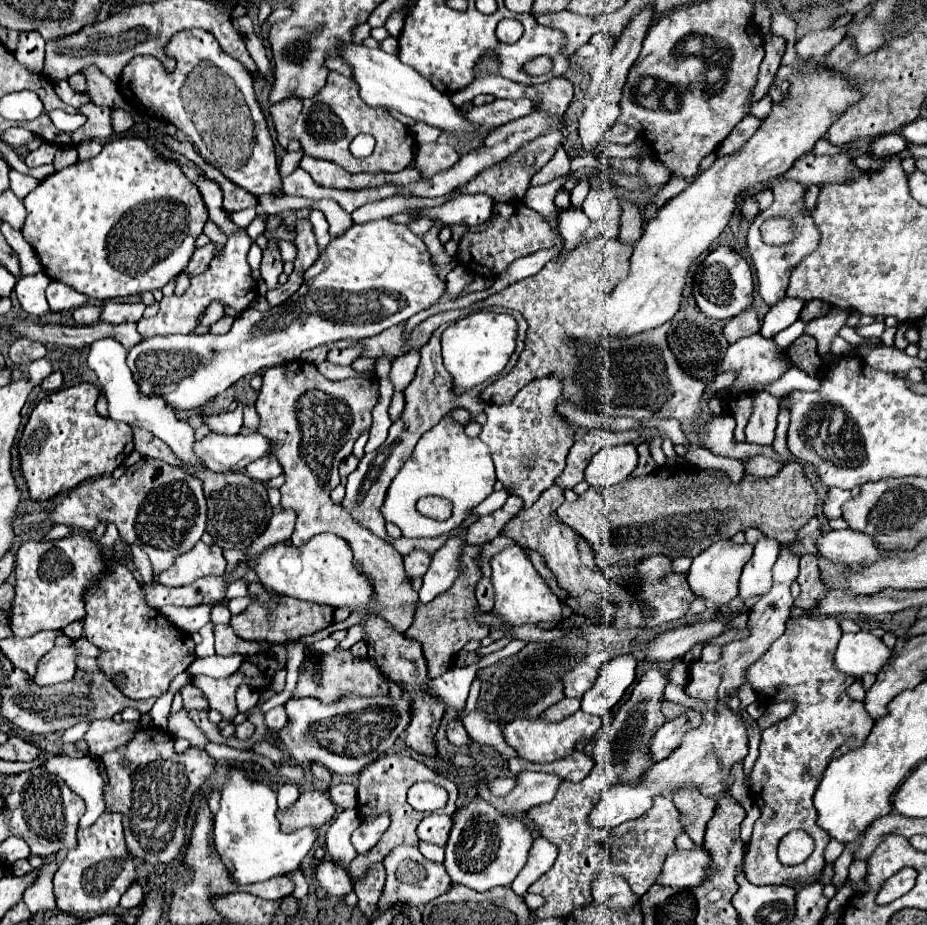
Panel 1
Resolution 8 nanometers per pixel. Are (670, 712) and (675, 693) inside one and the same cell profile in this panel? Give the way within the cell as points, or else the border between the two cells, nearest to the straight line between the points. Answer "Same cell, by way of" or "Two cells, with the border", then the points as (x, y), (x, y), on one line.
Two cells, with the border (665, 697), (666, 700), (682, 703), (686, 706), (691, 706), (691, 708)

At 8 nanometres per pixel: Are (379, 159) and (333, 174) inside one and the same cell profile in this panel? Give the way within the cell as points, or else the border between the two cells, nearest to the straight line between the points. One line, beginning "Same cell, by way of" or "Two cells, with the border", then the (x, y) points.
Two cells, with the border (305, 155), (336, 163), (350, 174), (364, 172), (398, 173), (412, 164)

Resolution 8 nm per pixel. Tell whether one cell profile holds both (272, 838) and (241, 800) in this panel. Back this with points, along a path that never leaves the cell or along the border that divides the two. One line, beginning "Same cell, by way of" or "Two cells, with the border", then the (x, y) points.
Same cell, by way of (259, 817)

